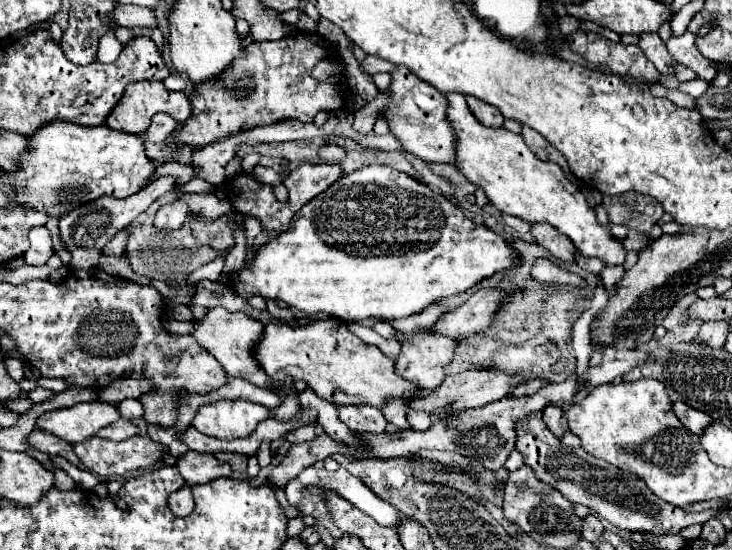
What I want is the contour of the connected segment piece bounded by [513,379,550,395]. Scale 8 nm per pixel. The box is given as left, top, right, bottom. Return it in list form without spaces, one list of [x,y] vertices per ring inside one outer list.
[[[533,379],[533,381],[529,381],[529,383],[525,383],[523,387],[519,387],[513,395],[533,395],[533,393],[537,393],[539,389],[548,386],[550,383],[546,380]]]

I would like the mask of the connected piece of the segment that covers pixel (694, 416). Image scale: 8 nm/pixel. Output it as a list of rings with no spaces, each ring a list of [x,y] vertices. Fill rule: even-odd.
[[[675,401],[675,403],[673,403],[673,413],[679,417],[679,421],[681,421],[689,431],[693,431],[693,433],[697,433],[697,435],[703,435],[703,431],[705,431],[711,423],[715,423],[715,419],[713,419],[711,415],[707,415],[707,413],[703,413],[703,411],[697,411],[697,409],[685,405],[683,401]]]

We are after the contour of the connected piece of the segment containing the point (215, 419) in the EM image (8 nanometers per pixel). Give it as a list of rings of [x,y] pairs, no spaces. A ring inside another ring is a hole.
[[[217,401],[203,405],[193,425],[217,439],[241,439],[249,437],[261,421],[265,421],[271,411],[265,405],[251,403],[251,401]]]

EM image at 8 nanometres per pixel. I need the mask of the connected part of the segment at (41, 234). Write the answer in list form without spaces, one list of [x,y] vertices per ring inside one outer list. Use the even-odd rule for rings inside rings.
[[[45,227],[31,229],[29,231],[29,243],[31,243],[31,247],[23,255],[25,263],[29,263],[29,265],[43,265],[43,263],[47,263],[47,259],[51,257],[51,249],[53,249],[49,229],[45,229]]]

